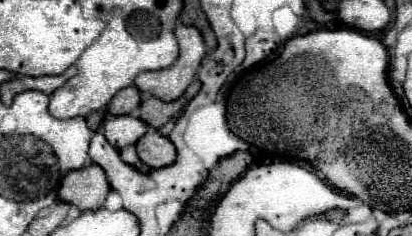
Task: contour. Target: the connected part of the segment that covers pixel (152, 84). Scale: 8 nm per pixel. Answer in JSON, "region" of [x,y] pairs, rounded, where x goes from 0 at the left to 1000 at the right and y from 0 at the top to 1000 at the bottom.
{"region":[[[437,102],[427,119],[427,161],[437,186],[432,254],[413,288],[345,305],[330,331],[330,364],[345,390],[364,390],[388,424],[432,424],[471,339],[476,288],[485,280],[500,229],[490,144],[471,110]]]}

